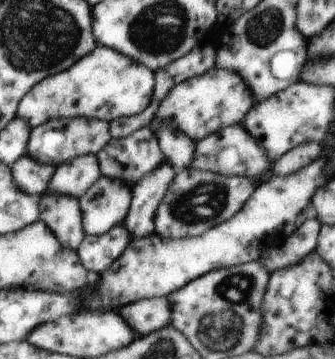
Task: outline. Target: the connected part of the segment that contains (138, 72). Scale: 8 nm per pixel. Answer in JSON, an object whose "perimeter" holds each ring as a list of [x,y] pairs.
{"perimeter":[[[97,44],[91,53],[72,64],[68,69],[59,71],[57,74],[45,77],[39,81],[27,96],[21,98],[17,105],[16,118],[21,118],[29,128],[53,121],[59,118],[75,118],[85,116],[93,120],[105,120],[130,117],[139,114],[149,104],[154,85],[154,73],[141,62],[135,62],[128,55],[121,54],[119,50]]]}

